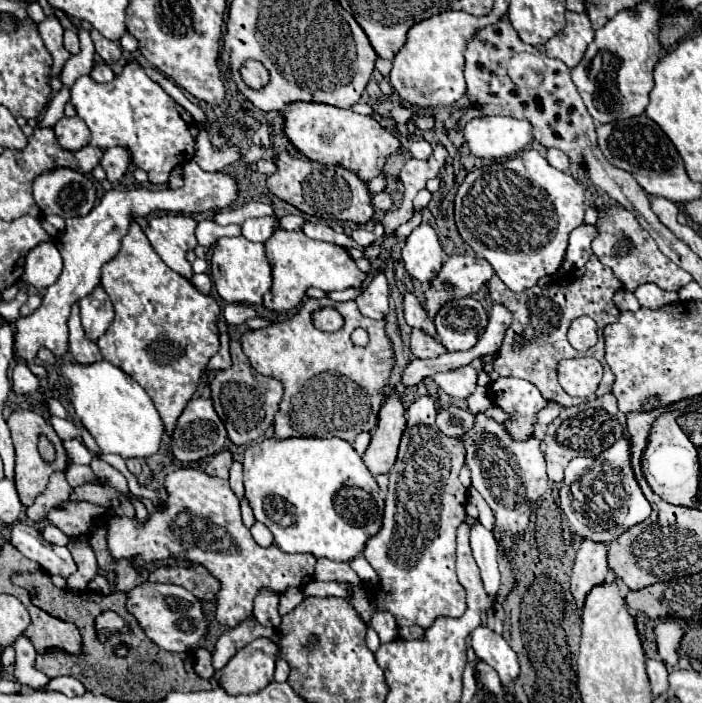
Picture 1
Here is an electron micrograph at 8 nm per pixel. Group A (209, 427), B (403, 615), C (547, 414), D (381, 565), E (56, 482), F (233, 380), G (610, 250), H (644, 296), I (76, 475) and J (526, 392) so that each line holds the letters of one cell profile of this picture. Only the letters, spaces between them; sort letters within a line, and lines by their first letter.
A
B D
C
E
F
G
H
I
J

